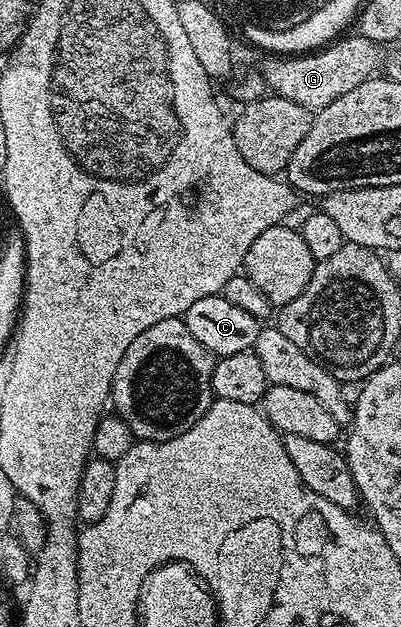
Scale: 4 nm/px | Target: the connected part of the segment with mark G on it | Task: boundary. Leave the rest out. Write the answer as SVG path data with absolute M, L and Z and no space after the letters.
M352 33L349 39L344 38L337 38L311 53L265 58L268 59L262 68L265 88L271 94L286 97L286 101L295 101L313 113L338 101L338 97L350 93L350 89L358 89L358 85L381 70L382 47L358 33Z

